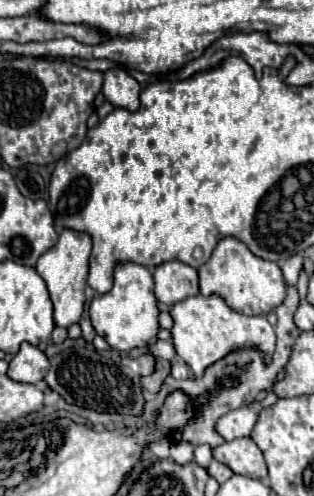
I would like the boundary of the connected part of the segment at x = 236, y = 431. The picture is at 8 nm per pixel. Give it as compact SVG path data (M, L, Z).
M267 394L267 398L263 398L261 402L251 402L249 406L245 408L239 408L239 410L233 410L229 414L225 414L223 418L219 418L217 422L217 432L225 438L225 440L235 440L235 438L247 438L255 424L257 424L257 418L259 418L259 412L261 408L265 406L271 406L275 402L275 396L273 394Z

